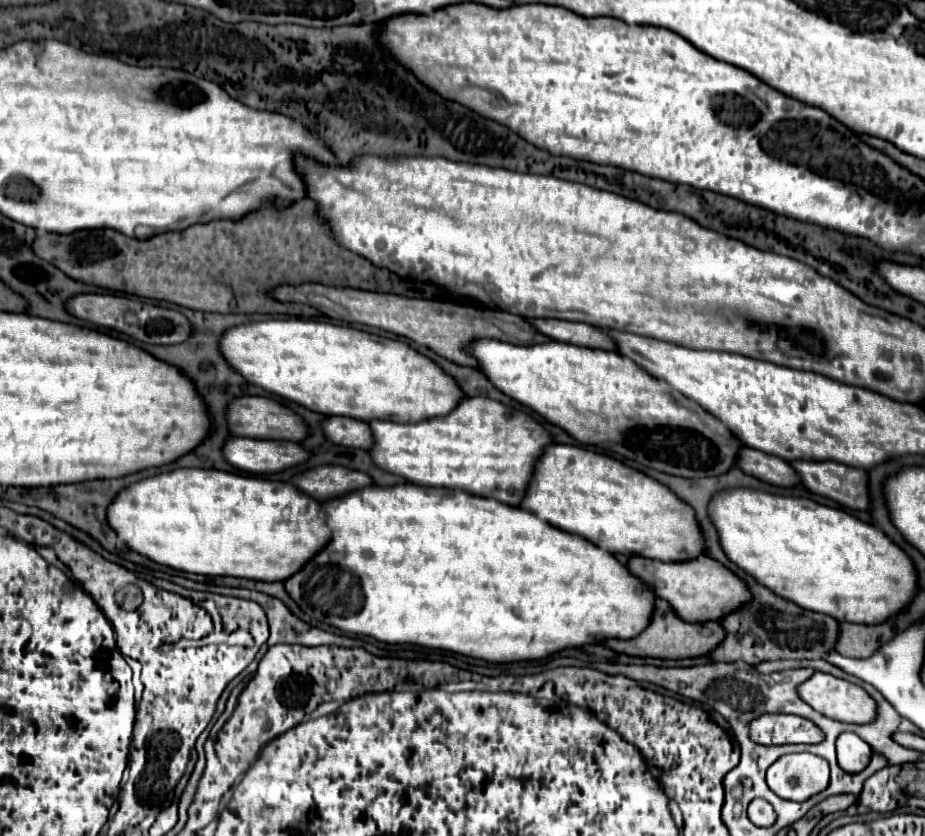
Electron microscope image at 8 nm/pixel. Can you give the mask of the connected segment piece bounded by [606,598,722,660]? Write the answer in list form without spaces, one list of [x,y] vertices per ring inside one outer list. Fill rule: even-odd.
[[[656,598],[654,614],[644,632],[640,632],[638,636],[630,640],[610,638],[606,640],[606,646],[612,648],[614,652],[624,652],[628,656],[652,656],[652,658],[680,660],[680,658],[690,658],[690,656],[704,656],[706,650],[712,650],[718,640],[722,640],[722,626],[718,626],[718,622],[696,622],[696,624],[684,622],[674,614],[674,610],[670,608],[666,600]]]

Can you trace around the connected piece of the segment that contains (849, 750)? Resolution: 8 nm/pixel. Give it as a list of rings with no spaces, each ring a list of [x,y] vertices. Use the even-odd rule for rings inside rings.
[[[844,732],[836,740],[838,750],[838,764],[842,770],[856,774],[864,770],[872,758],[872,748],[854,732]]]

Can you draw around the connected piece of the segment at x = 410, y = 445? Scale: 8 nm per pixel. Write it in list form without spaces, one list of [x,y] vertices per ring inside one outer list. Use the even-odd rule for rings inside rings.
[[[484,396],[464,398],[446,416],[434,416],[418,424],[370,420],[368,426],[372,430],[368,454],[378,468],[420,486],[460,488],[470,494],[498,498],[510,506],[518,506],[534,458],[552,440],[544,426],[528,414]]]

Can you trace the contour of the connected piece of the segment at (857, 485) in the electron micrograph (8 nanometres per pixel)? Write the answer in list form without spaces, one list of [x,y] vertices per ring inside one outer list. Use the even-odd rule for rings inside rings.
[[[792,460],[790,466],[802,478],[800,482],[814,494],[826,496],[846,508],[868,508],[868,476],[866,470],[840,462]]]

